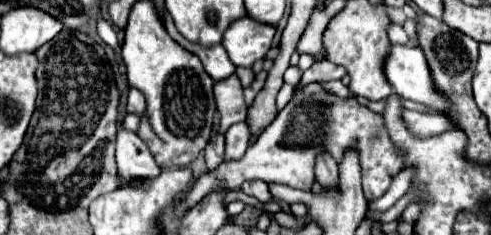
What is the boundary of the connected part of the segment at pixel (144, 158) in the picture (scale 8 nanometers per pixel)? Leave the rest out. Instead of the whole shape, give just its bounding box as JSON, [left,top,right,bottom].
[117,119,161,181]

